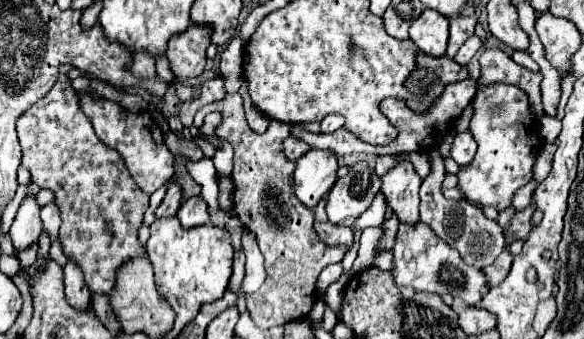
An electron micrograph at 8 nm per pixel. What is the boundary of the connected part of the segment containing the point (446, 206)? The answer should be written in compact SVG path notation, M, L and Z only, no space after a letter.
M438 148L430 150L430 158L432 158L432 172L428 178L422 180L422 186L420 186L420 200L422 200L420 222L430 226L438 234L438 238L442 238L448 246L456 248L466 264L476 266L476 268L486 268L490 262L496 260L496 256L506 246L506 240L502 236L502 226L496 220L484 218L484 214L466 200L444 198L444 194L442 194L444 162L438 154Z

